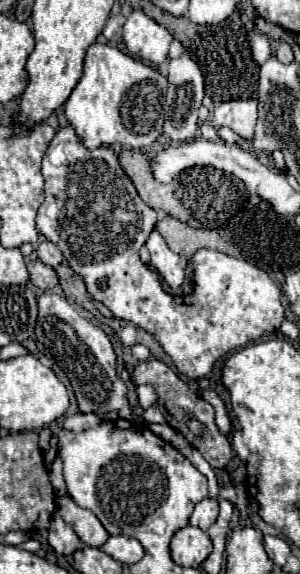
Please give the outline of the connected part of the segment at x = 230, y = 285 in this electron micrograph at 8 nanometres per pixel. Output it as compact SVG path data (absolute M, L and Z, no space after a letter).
M64 125L56 131L44 159L42 159L42 175L44 175L44 203L36 215L38 231L52 241L68 261L70 269L84 281L88 297L92 301L104 303L114 317L130 321L150 335L162 345L166 355L174 361L180 373L190 379L210 377L212 367L226 353L236 347L244 347L254 339L260 339L264 333L274 333L280 329L284 321L282 307L282 291L280 287L256 265L234 259L214 249L202 249L194 255L194 277L199 278L200 295L196 299L192 295L170 295L164 293L162 281L156 269L144 265L140 261L140 247L150 237L156 227L158 215L152 207L148 207L130 177L124 173L118 161L118 153L110 145L102 145L96 149L86 149L82 139L76 135L72 125Z

